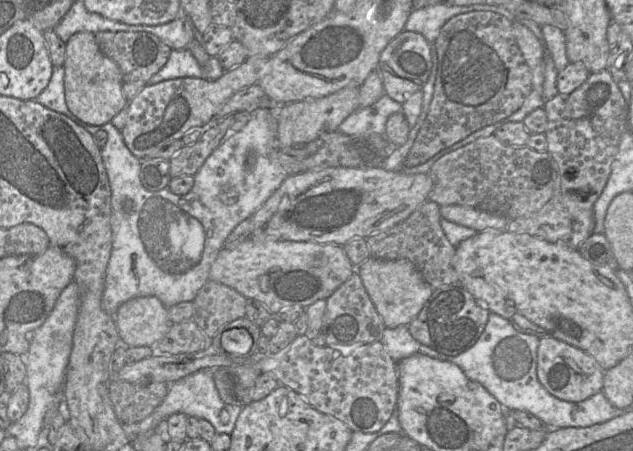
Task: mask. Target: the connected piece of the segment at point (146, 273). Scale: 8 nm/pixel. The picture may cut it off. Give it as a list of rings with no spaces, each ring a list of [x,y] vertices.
[[[63,66],[53,67],[52,76],[47,87],[35,98],[35,100],[43,106],[67,116],[77,125],[83,127],[92,135],[94,135],[98,130],[104,130],[108,134],[107,142],[101,149],[101,156],[111,188],[112,251],[105,273],[104,290],[102,294],[101,304],[102,308],[110,315],[114,315],[122,303],[135,297],[155,296],[167,308],[170,308],[180,302],[193,302],[198,291],[205,285],[205,283],[209,281],[209,272],[211,265],[216,259],[218,253],[224,248],[225,241],[230,233],[240,222],[252,217],[253,214],[268,200],[268,198],[289,176],[281,167],[278,161],[276,121],[274,120],[274,117],[268,108],[257,108],[256,110],[251,112],[248,123],[240,131],[230,133],[227,138],[223,140],[223,142],[206,159],[202,167],[194,175],[194,185],[192,189],[185,195],[176,195],[171,192],[169,188],[164,188],[159,191],[150,191],[142,185],[140,181],[141,161],[129,151],[124,143],[121,131],[118,130],[111,122],[103,125],[89,125],[70,112],[65,102]]]

